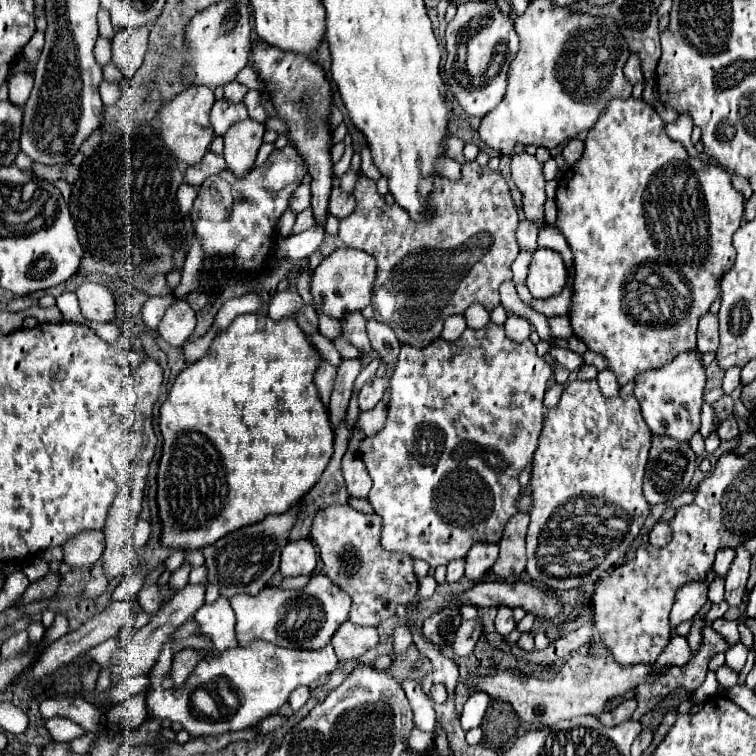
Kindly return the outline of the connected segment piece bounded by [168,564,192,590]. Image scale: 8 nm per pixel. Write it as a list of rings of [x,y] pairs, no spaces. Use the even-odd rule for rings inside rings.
[[[184,564],[182,568],[178,568],[178,570],[174,570],[172,572],[172,578],[170,578],[170,588],[174,588],[174,590],[182,590],[186,584],[188,584],[188,574],[190,574],[190,566],[188,564]]]

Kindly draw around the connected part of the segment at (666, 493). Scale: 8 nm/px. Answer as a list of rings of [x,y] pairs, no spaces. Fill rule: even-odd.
[[[652,436],[652,450],[646,464],[646,476],[644,476],[644,496],[648,504],[660,504],[670,502],[678,494],[686,492],[694,474],[696,454],[690,448],[690,442],[680,442],[670,436]]]

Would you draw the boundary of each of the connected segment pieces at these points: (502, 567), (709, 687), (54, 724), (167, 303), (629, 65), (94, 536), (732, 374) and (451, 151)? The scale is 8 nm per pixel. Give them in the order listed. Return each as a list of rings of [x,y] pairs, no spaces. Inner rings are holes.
[[[518,512],[508,520],[504,530],[504,540],[500,540],[500,556],[492,566],[492,576],[498,582],[506,582],[508,578],[516,578],[526,568],[526,530],[528,530],[528,514]]]
[[[708,671],[704,682],[693,694],[691,701],[693,704],[706,702],[717,694],[719,683],[714,671]]]
[[[56,716],[56,718],[50,718],[46,722],[46,728],[52,736],[54,742],[70,742],[82,734],[86,734],[74,720],[70,718],[62,718],[62,716]]]
[[[173,294],[166,298],[149,297],[148,300],[144,302],[142,310],[140,310],[142,322],[144,322],[150,330],[156,330],[158,324],[160,324],[160,320],[162,320],[162,316],[164,316],[166,312],[166,308],[169,308],[175,300],[176,297]]]
[[[632,52],[632,54],[630,54],[630,58],[628,58],[628,62],[624,64],[624,76],[626,76],[626,80],[628,80],[632,86],[636,86],[636,84],[642,84],[642,82],[644,82],[642,62],[640,62],[640,58],[638,58],[638,54],[636,54],[636,52]]]
[[[88,530],[72,536],[64,546],[64,562],[68,566],[92,566],[104,552],[104,532]]]
[[[732,368],[732,370],[728,370],[728,372],[726,372],[722,388],[724,388],[724,392],[726,392],[726,394],[732,394],[738,386],[740,386],[740,368]]]
[[[448,134],[444,146],[448,146],[448,158],[458,160],[460,164],[464,164],[464,162],[462,162],[462,146],[464,146],[464,140],[460,140],[460,138]]]

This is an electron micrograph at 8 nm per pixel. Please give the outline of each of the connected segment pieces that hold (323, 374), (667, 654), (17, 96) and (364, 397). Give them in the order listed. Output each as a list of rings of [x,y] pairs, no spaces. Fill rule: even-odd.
[[[322,362],[320,370],[316,370],[316,386],[318,386],[320,398],[322,398],[326,408],[330,406],[330,396],[332,396],[334,380],[336,380],[336,366],[332,366],[328,362]]]
[[[674,636],[668,646],[664,648],[664,652],[658,656],[658,660],[654,662],[654,668],[662,668],[662,666],[686,666],[692,658],[692,650],[686,642],[684,636]]]
[[[16,72],[8,80],[8,98],[16,105],[16,102],[27,101],[32,90],[32,76],[28,72]]]
[[[386,374],[384,376],[374,376],[370,382],[366,382],[366,386],[360,390],[360,412],[368,412],[372,410],[386,388]]]

